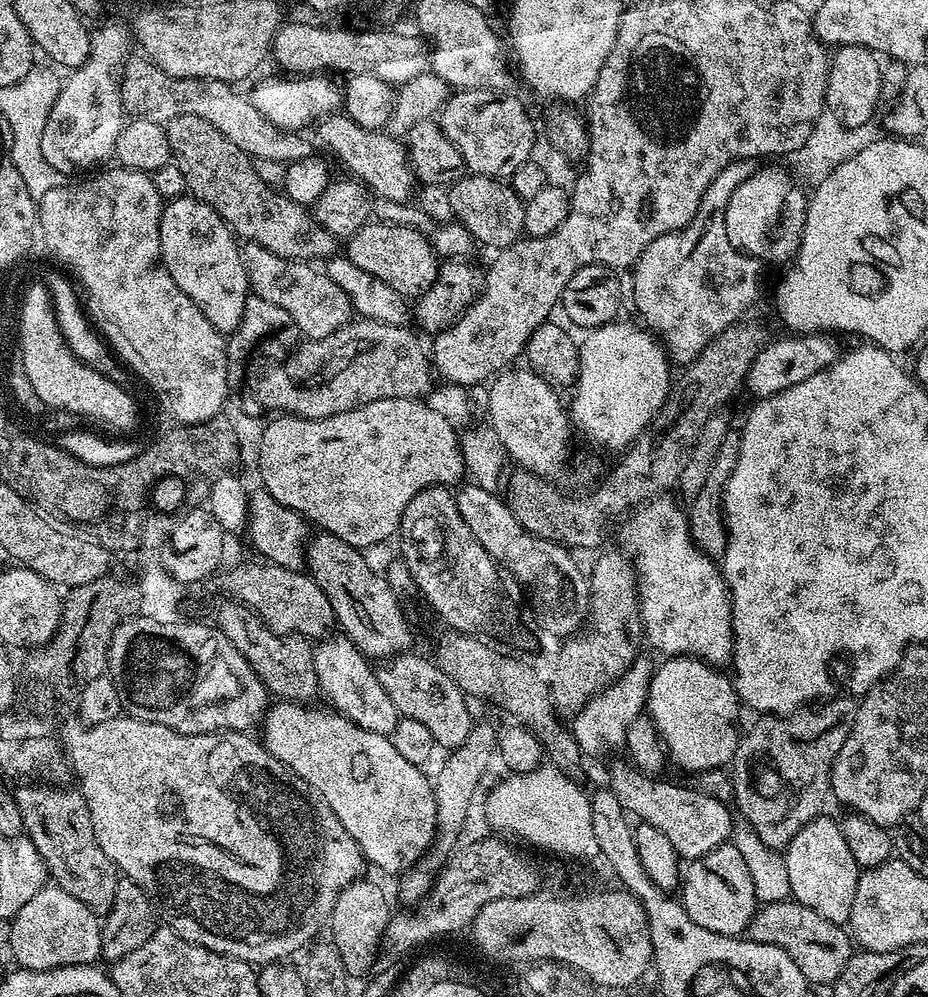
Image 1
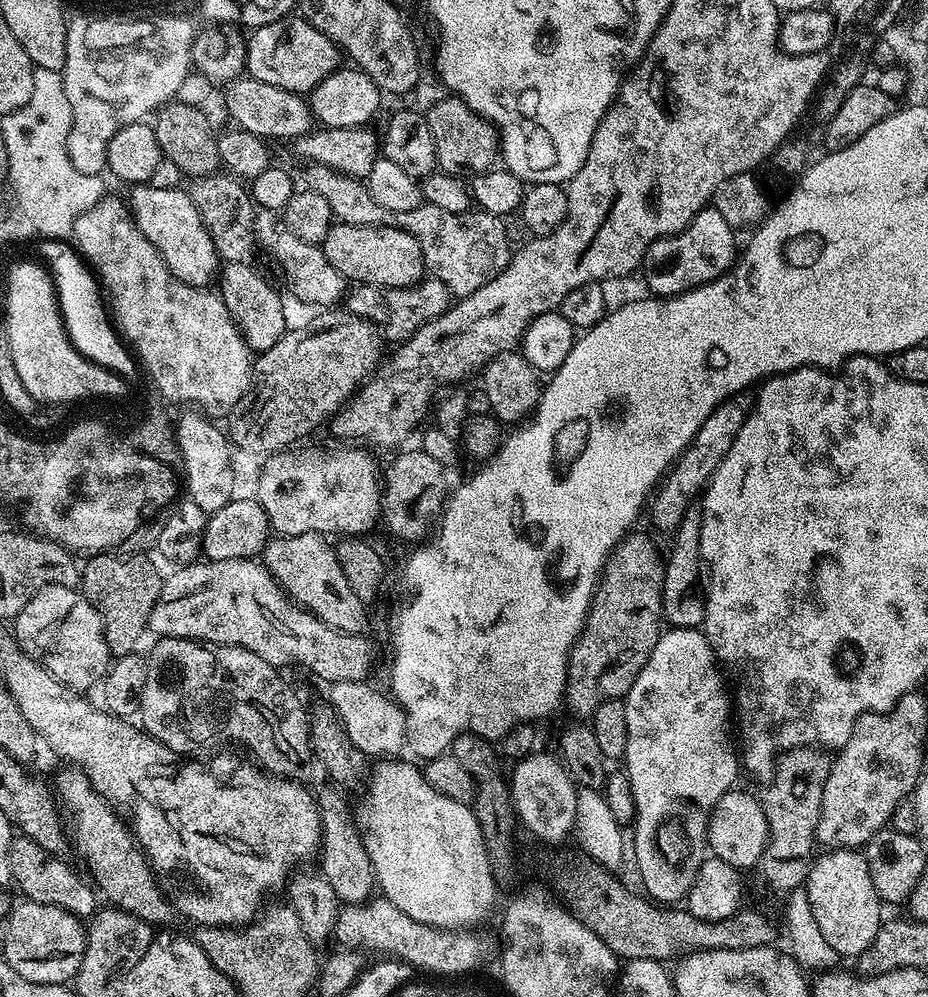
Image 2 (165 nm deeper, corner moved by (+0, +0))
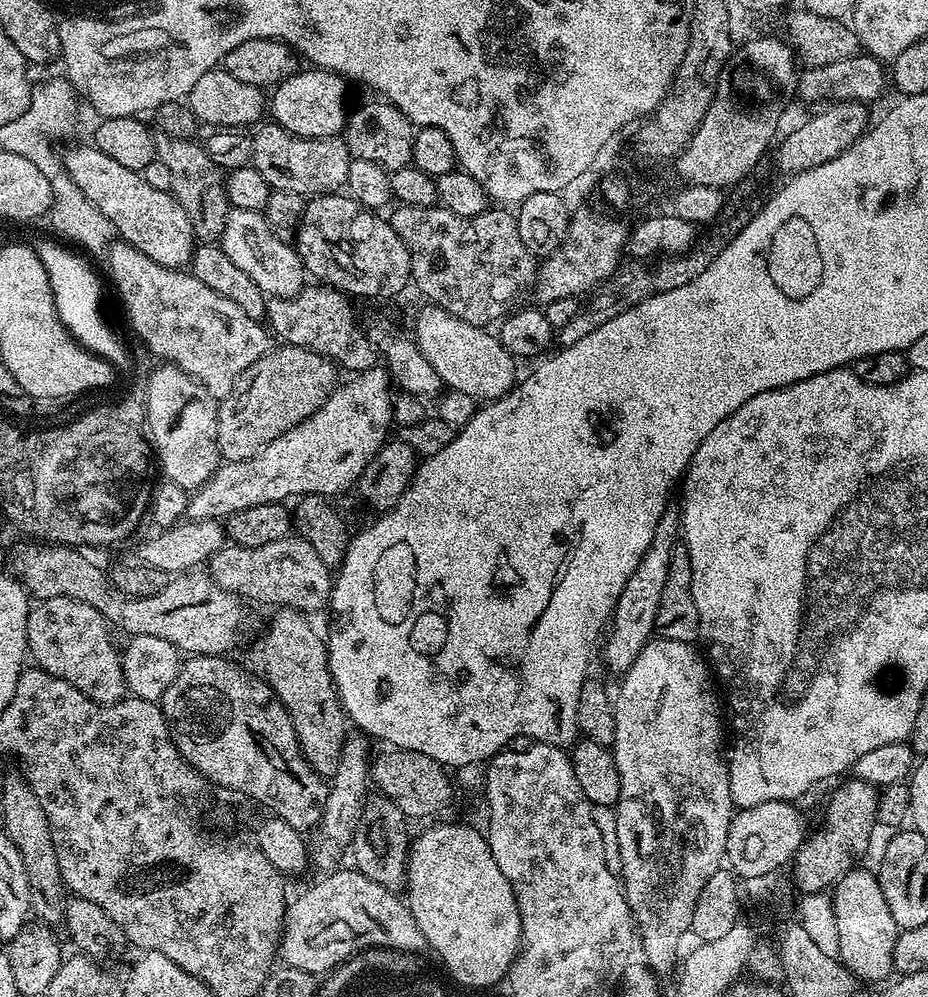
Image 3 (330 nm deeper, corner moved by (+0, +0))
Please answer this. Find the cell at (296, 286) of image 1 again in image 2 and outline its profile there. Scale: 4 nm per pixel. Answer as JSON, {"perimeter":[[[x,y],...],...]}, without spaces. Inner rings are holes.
{"perimeter":[[[209,174],[199,177],[190,188],[190,195],[221,261],[246,264],[253,258],[254,233],[251,229],[254,205],[250,192],[237,177],[231,174]]]}

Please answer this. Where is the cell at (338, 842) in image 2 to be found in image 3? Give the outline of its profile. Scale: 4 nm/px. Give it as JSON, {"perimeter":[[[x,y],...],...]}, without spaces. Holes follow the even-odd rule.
{"perimeter":[[[276,608],[268,633],[264,636],[264,649],[260,660],[264,663],[263,679],[278,694],[282,706],[294,722],[294,734],[306,762],[319,776],[330,778],[338,770],[342,758],[346,731],[344,708],[328,669],[328,645],[325,637],[316,633],[309,617],[297,608]]]}

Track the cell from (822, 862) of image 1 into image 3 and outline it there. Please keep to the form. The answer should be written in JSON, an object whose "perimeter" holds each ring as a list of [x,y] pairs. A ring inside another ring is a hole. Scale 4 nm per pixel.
{"perimeter":[[[853,867],[830,892],[838,926],[838,959],[851,970],[857,981],[887,981],[887,976],[894,972],[892,960],[898,929],[890,915],[890,906],[886,906],[886,898],[882,898],[877,873],[860,867]]]}

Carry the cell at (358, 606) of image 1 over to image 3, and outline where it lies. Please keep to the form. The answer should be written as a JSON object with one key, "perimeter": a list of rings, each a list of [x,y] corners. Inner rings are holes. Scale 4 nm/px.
{"perimeter":[[[289,534],[257,548],[240,548],[229,543],[212,556],[206,571],[222,590],[276,608],[297,608],[305,614],[313,614],[329,603],[334,579],[314,547],[299,534]]]}

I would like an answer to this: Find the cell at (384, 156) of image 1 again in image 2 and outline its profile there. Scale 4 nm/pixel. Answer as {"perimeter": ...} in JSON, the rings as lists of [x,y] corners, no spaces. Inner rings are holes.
{"perimeter":[[[251,78],[233,80],[223,89],[224,104],[232,115],[231,123],[255,136],[263,136],[269,142],[295,141],[307,136],[314,128],[314,117],[309,101],[299,92],[270,86],[270,82],[258,82]]]}

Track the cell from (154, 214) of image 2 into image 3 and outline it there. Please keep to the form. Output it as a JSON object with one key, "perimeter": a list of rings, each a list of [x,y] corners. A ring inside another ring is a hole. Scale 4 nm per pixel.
{"perimeter":[[[95,146],[87,147],[63,149],[62,152],[64,168],[75,186],[109,219],[115,228],[115,235],[123,243],[132,244],[142,250],[146,258],[154,258],[154,262],[162,266],[183,269],[191,261],[194,247],[186,210],[182,210],[171,192],[149,186],[141,173],[126,170],[126,166],[114,162],[114,158],[102,154],[102,150]]]}

